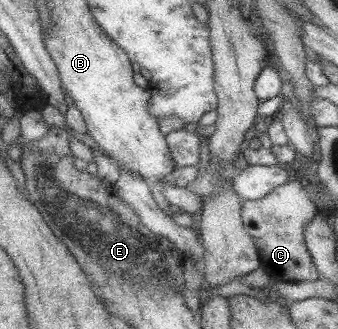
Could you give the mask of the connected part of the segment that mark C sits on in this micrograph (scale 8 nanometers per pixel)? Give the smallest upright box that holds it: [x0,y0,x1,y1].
[240,176,319,282]

